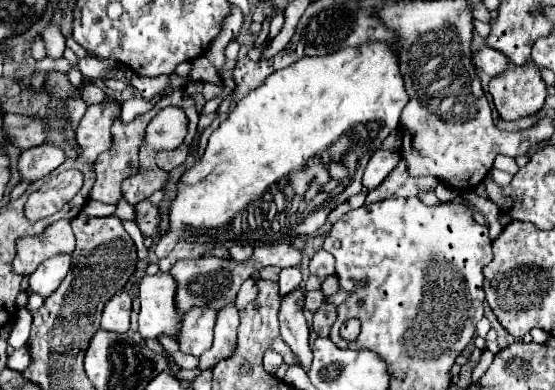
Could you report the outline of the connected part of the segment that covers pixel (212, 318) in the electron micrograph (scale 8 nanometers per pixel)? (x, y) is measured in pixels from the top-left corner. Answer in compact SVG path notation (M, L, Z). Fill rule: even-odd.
M208 306L192 308L184 314L182 330L178 336L180 352L200 356L212 346L212 332L216 324L216 312Z

